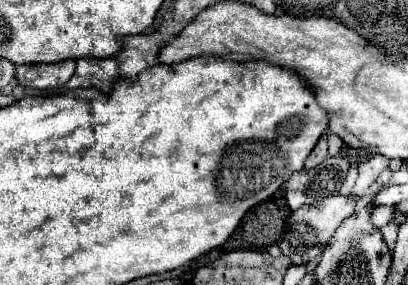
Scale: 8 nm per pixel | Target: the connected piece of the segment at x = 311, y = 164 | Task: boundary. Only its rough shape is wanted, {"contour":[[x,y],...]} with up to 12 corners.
{"contour":[[326,137],[316,143],[304,169],[314,169],[328,157]]}

